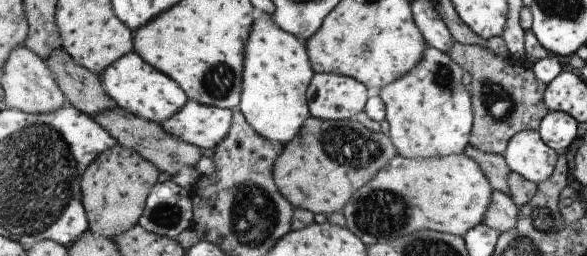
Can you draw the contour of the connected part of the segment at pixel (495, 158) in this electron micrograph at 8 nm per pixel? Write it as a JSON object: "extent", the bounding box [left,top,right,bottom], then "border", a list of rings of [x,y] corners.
{"extent":[461,144,509,194],"border":[[[470,144],[466,145],[461,153],[471,158],[480,167],[493,190],[507,194],[506,179],[509,172],[503,155],[485,153]]]}

